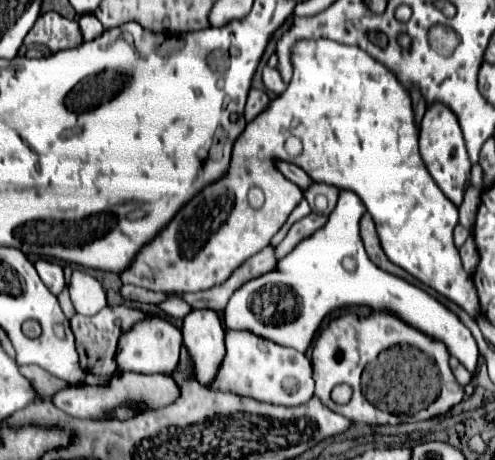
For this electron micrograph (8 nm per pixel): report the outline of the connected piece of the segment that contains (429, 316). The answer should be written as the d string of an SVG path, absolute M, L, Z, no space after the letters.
M343 190L339 196L339 202L335 206L335 210L329 216L329 222L317 230L313 236L305 238L303 242L299 242L295 246L295 250L291 250L285 258L279 260L277 270L263 274L261 278L255 278L251 282L247 282L245 286L241 286L229 300L227 308L225 308L225 324L227 328L233 330L251 330L253 334L261 334L263 338L269 338L281 346L291 346L295 350L305 352L315 336L315 330L319 328L321 320L335 308L341 306L359 306L359 304L367 304L373 310L379 308L387 308L393 314L397 314L401 320L413 324L413 328L429 334L435 340L445 342L445 346L449 348L449 352L469 370L475 372L477 366L477 358L479 358L479 350L477 344L469 332L469 328L447 308L443 306L439 300L435 300L433 296L429 296L427 292L423 292L421 288L405 282L403 278L397 278L381 268L377 268L369 256L365 254L365 248L361 244L359 238L359 220L365 214L365 206L363 202L357 198L357 194Z

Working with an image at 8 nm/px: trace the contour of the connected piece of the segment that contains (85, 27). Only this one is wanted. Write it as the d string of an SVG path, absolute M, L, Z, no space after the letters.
M81 14L77 22L79 22L79 28L81 28L83 40L91 40L91 38L95 38L97 34L101 34L105 30L93 14Z

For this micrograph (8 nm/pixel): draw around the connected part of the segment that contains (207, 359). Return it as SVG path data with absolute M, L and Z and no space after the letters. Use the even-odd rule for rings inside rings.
M193 310L183 318L183 346L189 352L191 374L201 386L211 386L225 358L219 318L211 310Z

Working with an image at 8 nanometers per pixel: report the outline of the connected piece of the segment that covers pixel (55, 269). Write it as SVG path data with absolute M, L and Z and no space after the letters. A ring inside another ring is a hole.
M39 260L35 262L35 268L39 274L43 284L49 288L51 294L59 296L59 292L65 288L65 276L63 276L63 268L55 262L47 262L47 260Z

